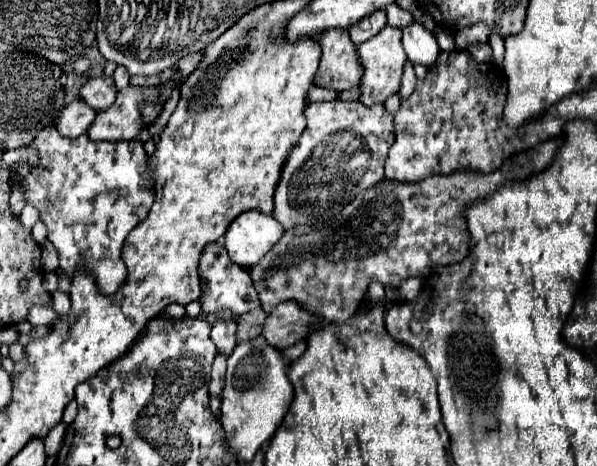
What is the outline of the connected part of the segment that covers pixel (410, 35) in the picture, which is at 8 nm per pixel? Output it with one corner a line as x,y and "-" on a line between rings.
418,21
402,29
402,47
412,63
422,63
426,67
432,67
440,53
434,35
428,29
424,29

